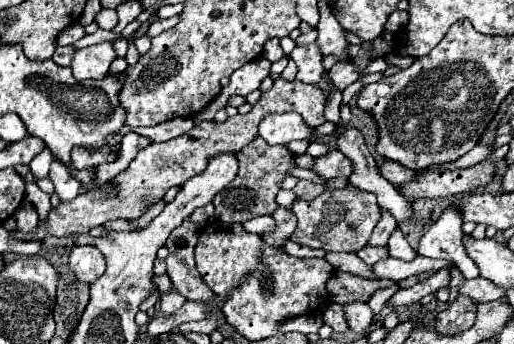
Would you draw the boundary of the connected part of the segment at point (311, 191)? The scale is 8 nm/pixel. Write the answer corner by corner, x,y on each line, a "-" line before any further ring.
300,180
296,186
294,186
294,194
296,198
304,198
304,200
310,200
310,198
316,198
320,192
324,192
326,186
316,186
308,180

